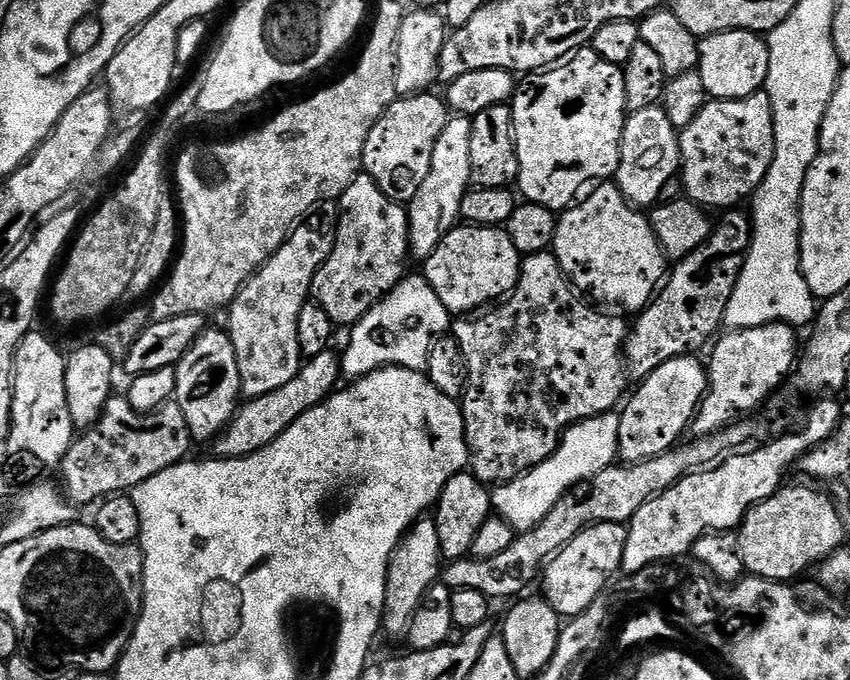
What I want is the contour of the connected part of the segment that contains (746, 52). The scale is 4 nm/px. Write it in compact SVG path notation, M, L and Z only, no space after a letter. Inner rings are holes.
M719 32L700 40L702 82L713 100L741 100L761 91L770 70L768 42L754 32Z

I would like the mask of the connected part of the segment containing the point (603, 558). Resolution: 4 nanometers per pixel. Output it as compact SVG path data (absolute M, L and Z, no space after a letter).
M595 524L581 530L559 554L548 561L542 572L542 596L561 618L582 615L599 596L605 595L606 589L613 583L612 575L622 569L627 537L625 525Z

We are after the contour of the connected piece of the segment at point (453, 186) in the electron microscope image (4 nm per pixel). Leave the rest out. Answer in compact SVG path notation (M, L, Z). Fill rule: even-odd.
M453 115L446 122L446 130L434 142L434 154L430 158L430 174L426 174L426 182L418 189L418 194L409 200L408 210L408 247L411 255L423 262L438 250L442 238L450 234L453 228L461 223L460 211L462 198L470 190L472 175L470 174L470 130L472 121L469 117Z

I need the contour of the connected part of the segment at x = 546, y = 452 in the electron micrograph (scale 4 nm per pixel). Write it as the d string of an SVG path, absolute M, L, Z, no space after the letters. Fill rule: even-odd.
M551 251L539 252L533 256L523 257L520 265L520 281L516 283L516 288L511 296L503 302L497 303L495 307L483 314L476 314L471 318L457 319L460 321L457 324L455 321L451 325L450 335L452 339L458 342L458 346L462 346L462 354L468 363L468 385L462 397L462 411L464 414L464 433L468 439L470 453L470 471L473 476L478 478L478 482L489 486L499 486L523 476L534 466L546 462L546 458L550 458L550 454L554 454L554 450L560 445L561 438L573 424L581 424L584 420L601 416L603 412L611 412L625 399L626 393L629 391L626 341L630 333L630 324L623 320L623 318L625 319L623 315L620 315L621 317L607 316L606 313L599 312L598 309L591 308L588 304L583 304L580 299L582 299L581 293L577 291L572 281L560 269L556 255Z

